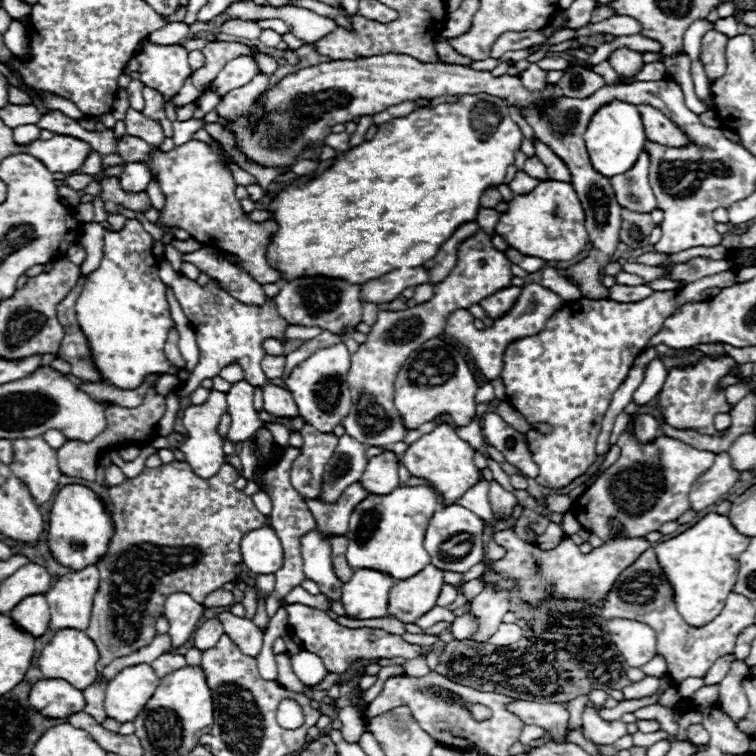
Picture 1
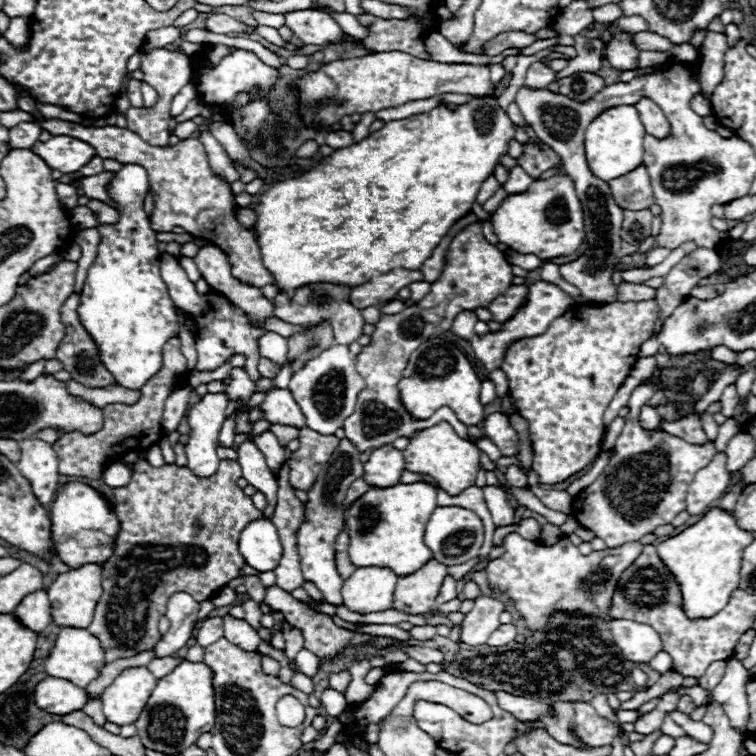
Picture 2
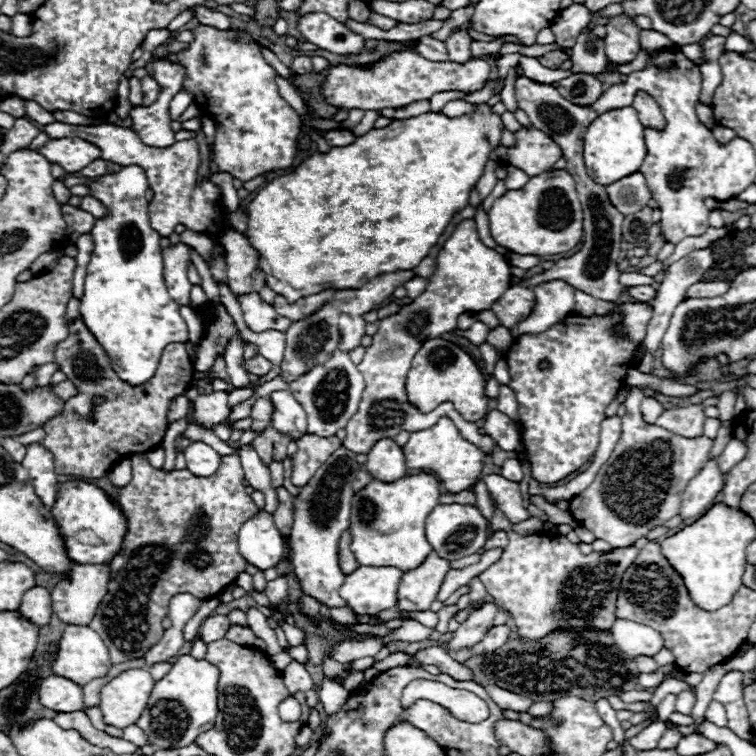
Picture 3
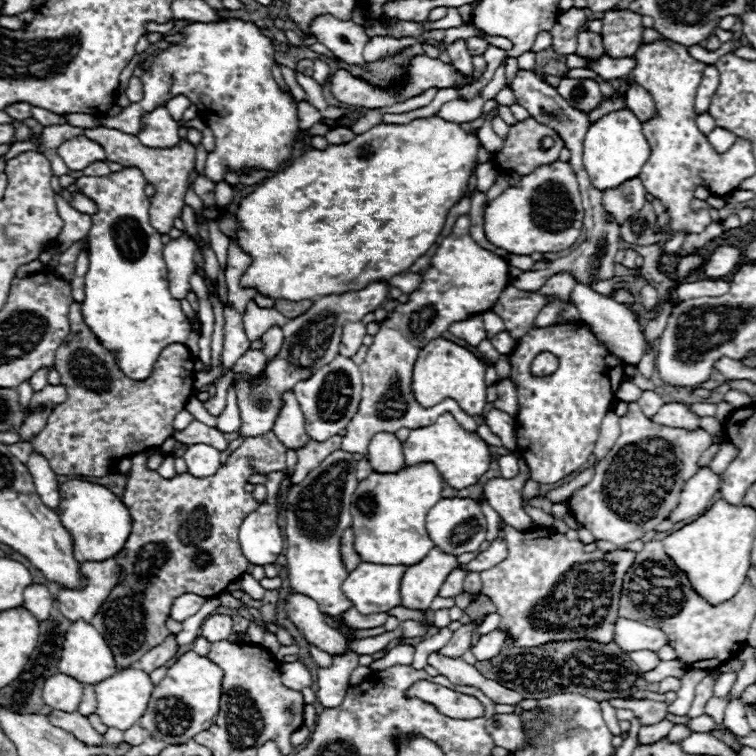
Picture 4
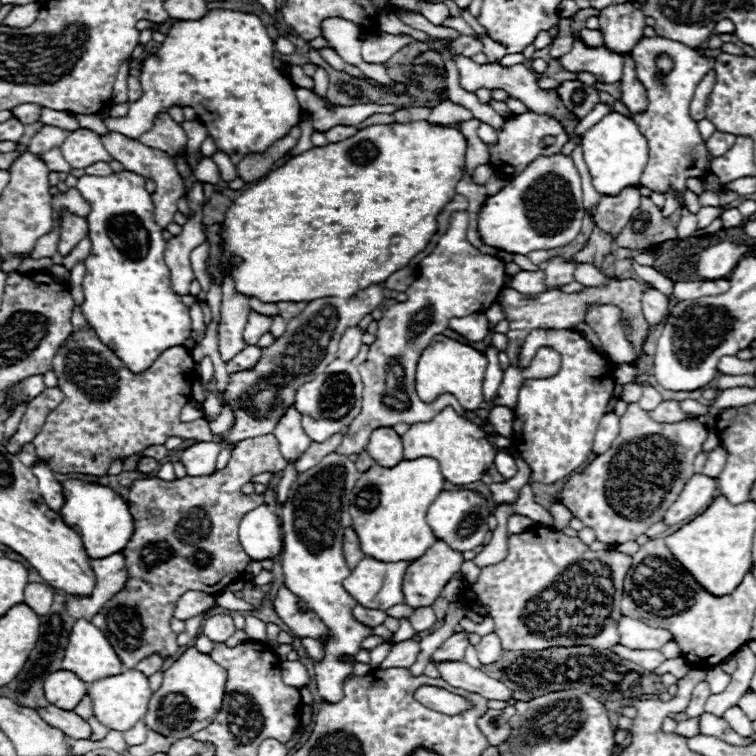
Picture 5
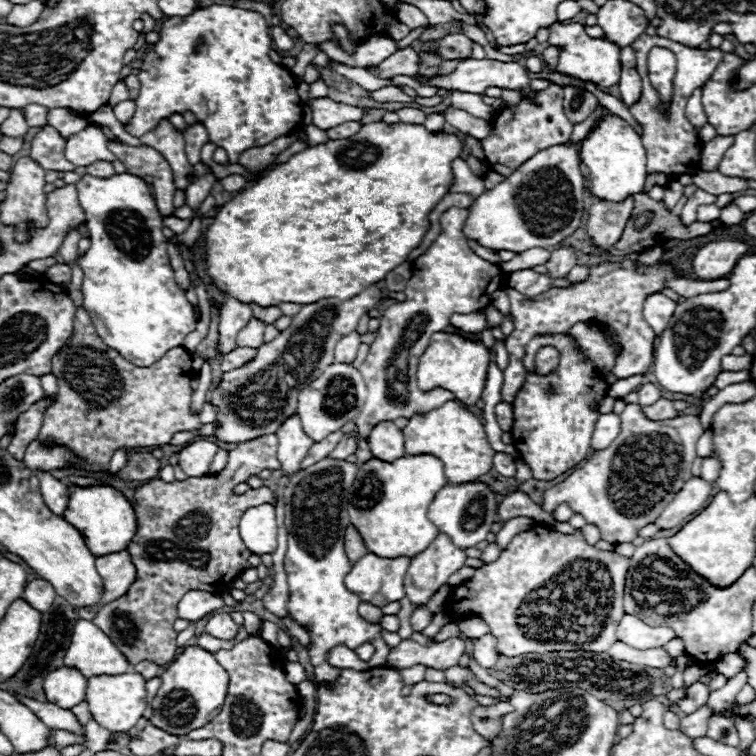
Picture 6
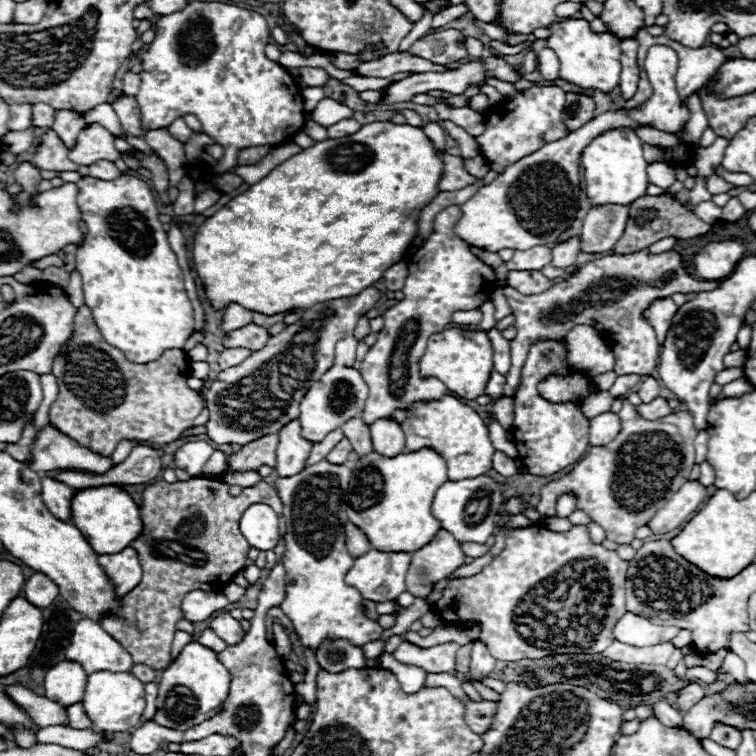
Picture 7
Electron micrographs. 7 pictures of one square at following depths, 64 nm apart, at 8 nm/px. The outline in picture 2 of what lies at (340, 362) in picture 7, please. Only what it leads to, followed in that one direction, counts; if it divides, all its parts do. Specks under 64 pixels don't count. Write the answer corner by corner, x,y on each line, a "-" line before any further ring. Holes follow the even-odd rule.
316,284
316,286
300,288
292,300
284,292
280,292
272,302
274,314
290,324
316,324
316,322
328,318
334,328
336,344
350,346
352,342
356,342
362,336
364,318
362,318
360,310
348,302
348,292
350,292
348,286
336,286
336,284

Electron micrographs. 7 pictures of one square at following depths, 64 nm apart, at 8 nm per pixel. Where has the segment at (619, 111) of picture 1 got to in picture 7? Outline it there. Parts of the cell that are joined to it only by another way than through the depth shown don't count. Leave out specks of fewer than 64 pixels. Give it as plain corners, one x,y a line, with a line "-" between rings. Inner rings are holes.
614,128
596,136
594,142
584,148
580,164
584,170
586,196
592,206
630,206
636,198
642,198
646,194
648,162
644,160
640,138
628,128

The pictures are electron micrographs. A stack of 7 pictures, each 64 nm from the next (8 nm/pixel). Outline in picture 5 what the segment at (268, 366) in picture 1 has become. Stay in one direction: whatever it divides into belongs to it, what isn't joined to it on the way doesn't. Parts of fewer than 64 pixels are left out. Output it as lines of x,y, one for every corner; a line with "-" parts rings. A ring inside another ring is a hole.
246,346
240,354
236,354
230,362
226,362
226,370
230,372
240,372
240,370
250,370
260,358
260,348
258,346

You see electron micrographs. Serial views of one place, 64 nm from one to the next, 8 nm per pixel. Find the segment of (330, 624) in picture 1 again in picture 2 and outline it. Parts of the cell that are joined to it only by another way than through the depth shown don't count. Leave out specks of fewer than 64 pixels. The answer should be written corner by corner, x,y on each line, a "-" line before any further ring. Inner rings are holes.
276,584
266,590
266,604
272,606
272,610
280,612
288,624
292,624
294,628
302,630
304,640
306,640
304,648
308,648
310,652
314,652
314,654
318,654
318,656
340,656
346,648
350,648
350,646
354,646
354,644
358,646
358,644
368,644
368,642
370,642
370,644
374,644
374,646
384,646
384,644
388,642
388,638
374,638
374,636
350,632
350,630
344,630
344,628
336,626
330,616
326,616
326,614
316,614
314,610
310,610
310,608
304,606
304,604
300,604
290,592
284,592
284,590
282,590
280,586
276,586
-
414,646
414,648
408,648
408,656
418,660
420,664
430,664
430,662
436,662
440,666
446,664
444,660
444,654
440,650
434,650
434,648
420,648
420,646

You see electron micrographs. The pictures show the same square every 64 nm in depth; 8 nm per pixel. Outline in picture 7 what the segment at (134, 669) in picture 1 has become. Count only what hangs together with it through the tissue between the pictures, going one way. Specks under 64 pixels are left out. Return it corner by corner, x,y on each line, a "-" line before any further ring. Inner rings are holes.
94,672
88,676
88,684
80,702
94,728
110,734
124,732
132,728
144,712
144,684
126,672

